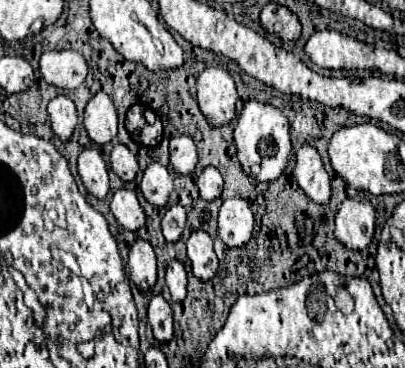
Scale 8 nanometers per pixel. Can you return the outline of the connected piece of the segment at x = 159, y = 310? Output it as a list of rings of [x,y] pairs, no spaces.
[[[155,295],[149,303],[149,325],[153,327],[153,335],[157,341],[165,343],[173,337],[173,311],[163,295]]]

